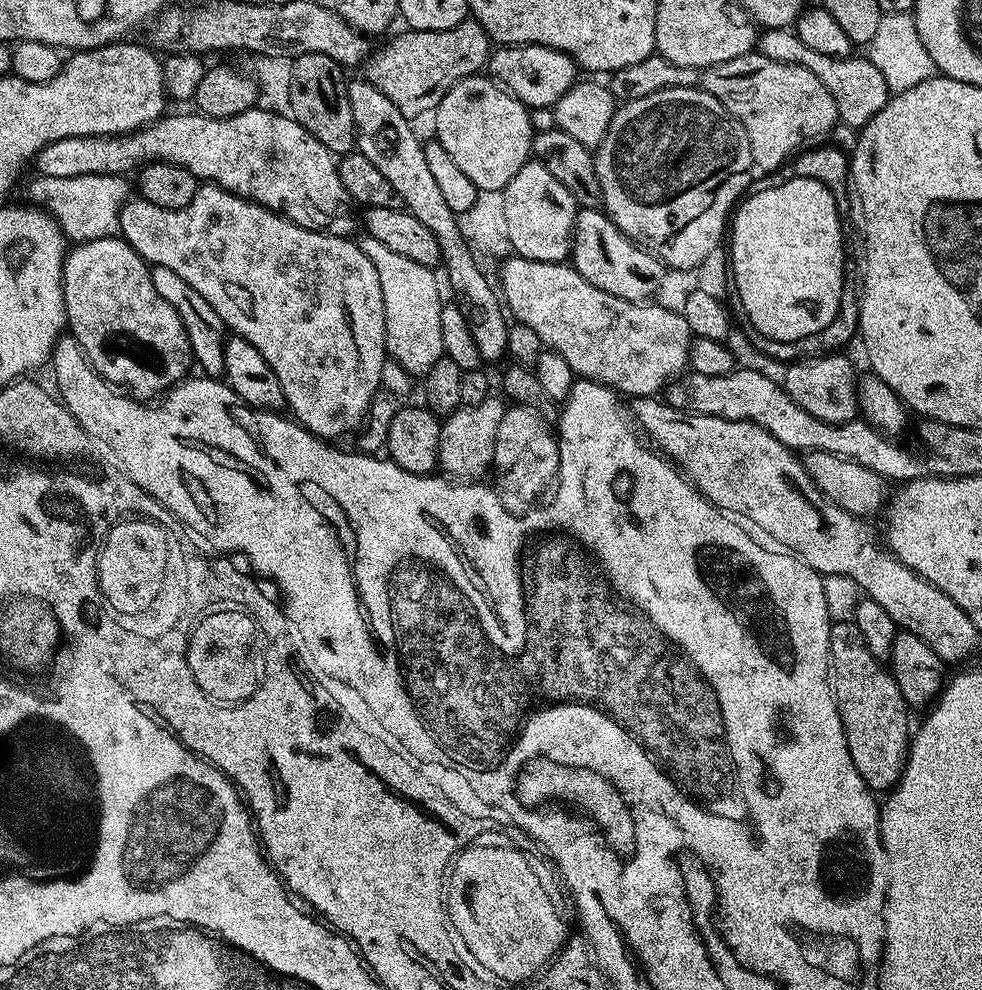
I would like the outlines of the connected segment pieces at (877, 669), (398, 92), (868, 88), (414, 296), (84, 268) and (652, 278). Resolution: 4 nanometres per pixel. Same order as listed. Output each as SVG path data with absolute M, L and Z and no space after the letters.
M848 620L833 623L828 653L830 683L855 768L875 793L891 791L904 774L910 751L910 708L894 677L884 669L883 663L870 654L865 638L855 623Z
M471 18L463 20L457 28L450 30L403 30L393 38L389 44L384 44L380 49L373 51L367 57L362 68L363 79L368 80L375 88L382 90L398 110L402 110L404 117L415 121L416 116L435 113L436 107L446 98L446 94L459 80L468 76L475 76L485 67L490 55L490 41L482 30L482 26Z
M766 28L759 33L758 51L766 58L774 58L774 62L786 62L794 66L802 66L830 90L830 94L840 105L840 120L848 123L853 130L859 130L884 106L886 106L890 93L886 80L882 78L874 62L870 62L863 55L831 56L822 54L818 50L806 46L802 38L792 28Z
M366 234L362 238L358 242L360 249L373 262L382 285L385 349L391 348L392 340L442 340L441 310L444 302L440 300L435 271L395 253L373 236Z
M107 236L101 240L85 240L73 248L76 249L67 253L62 266L67 331L84 351L95 372L109 385L120 390L127 389L133 400L141 402L151 401L151 396L163 397L194 368L190 338L178 310L154 288L152 268L128 245L127 240Z
M581 207L577 211L570 237L570 264L590 286L598 286L598 290L606 290L606 294L633 302L647 301L666 271L665 265L652 253L623 236L599 207Z

